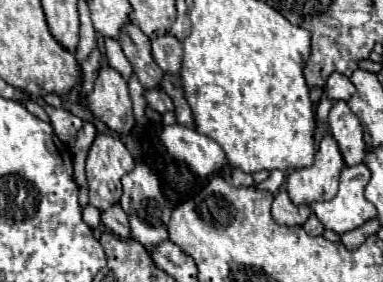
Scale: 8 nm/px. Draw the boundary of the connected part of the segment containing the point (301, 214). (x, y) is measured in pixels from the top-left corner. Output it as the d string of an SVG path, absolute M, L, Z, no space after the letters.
M279 189L279 193L275 195L271 213L273 213L273 219L281 225L303 225L309 219L311 209L309 209L309 205L295 205L289 199L287 191Z

